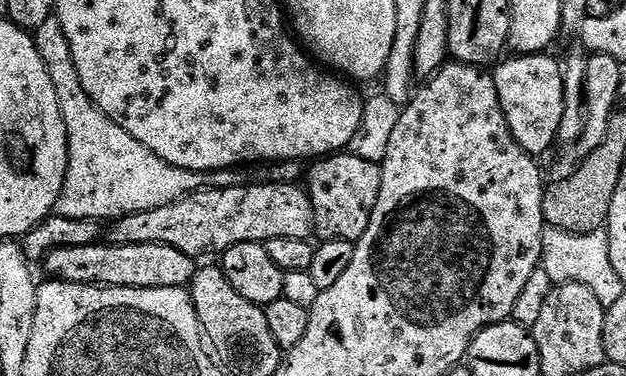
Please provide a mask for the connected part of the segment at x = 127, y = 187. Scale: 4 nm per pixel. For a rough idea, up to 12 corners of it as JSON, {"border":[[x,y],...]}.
{"border":[[58,17],[34,30],[67,133],[54,208],[118,220],[198,190],[304,181],[300,160],[206,174],[95,107]]}

